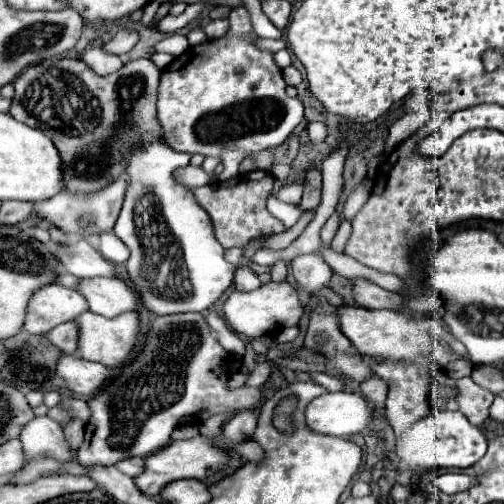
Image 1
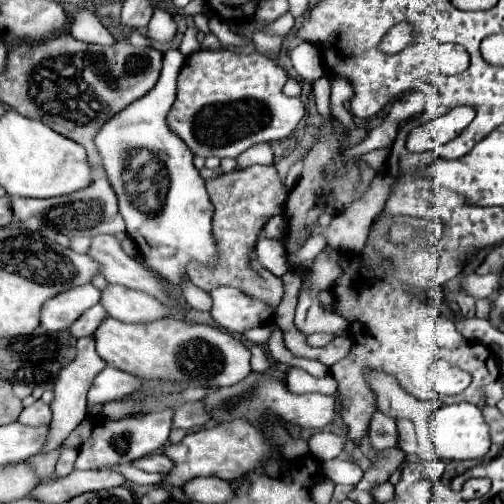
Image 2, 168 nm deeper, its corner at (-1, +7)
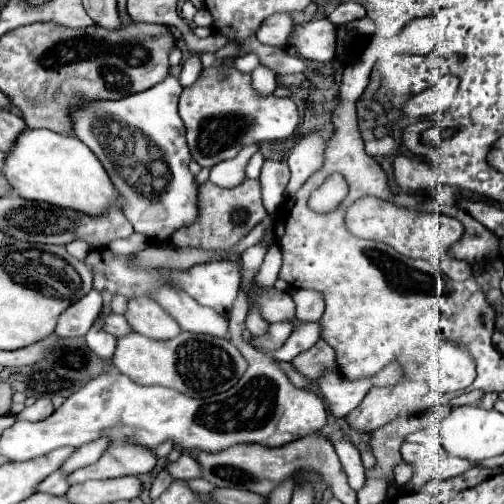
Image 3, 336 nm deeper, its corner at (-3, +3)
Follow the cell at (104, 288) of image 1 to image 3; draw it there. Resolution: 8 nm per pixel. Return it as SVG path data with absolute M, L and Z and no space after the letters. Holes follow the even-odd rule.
M134 298L128 302L126 320L134 328L134 332L144 334L152 340L170 340L172 336L178 336L182 328L176 324L176 320L160 308L152 298Z

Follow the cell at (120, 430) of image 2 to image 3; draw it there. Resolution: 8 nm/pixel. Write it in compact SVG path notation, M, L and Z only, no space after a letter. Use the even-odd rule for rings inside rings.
M130 442L112 444L96 464L80 468L68 476L68 484L80 484L86 480L108 480L120 476L146 474L156 466L154 452Z

